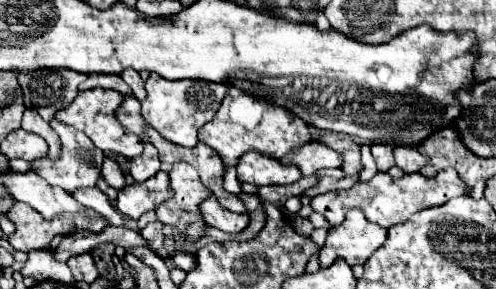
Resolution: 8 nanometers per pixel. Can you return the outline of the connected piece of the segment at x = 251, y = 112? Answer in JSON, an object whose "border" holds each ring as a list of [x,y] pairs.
{"border":[[[229,87],[229,93],[225,95],[215,117],[199,129],[199,141],[213,147],[221,155],[225,165],[235,165],[237,159],[247,151],[259,151],[263,155],[281,159],[295,147],[307,145],[311,141],[311,133],[307,123],[293,115],[291,111],[255,99],[239,91],[237,87]]]}

